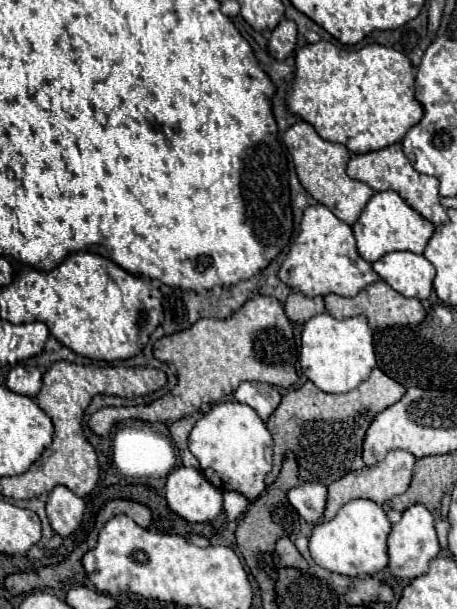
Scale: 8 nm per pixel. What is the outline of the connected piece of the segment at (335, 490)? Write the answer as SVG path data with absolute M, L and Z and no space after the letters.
M393 450L387 454L387 458L383 462L377 462L377 466L365 466L361 470L349 472L345 474L345 478L333 482L329 486L329 496L327 496L327 508L325 508L325 520L333 520L335 514L339 512L339 508L343 508L349 500L355 498L367 498L377 502L379 506L383 506L385 502L389 502L393 496L403 494L409 488L411 476L413 476L413 468L415 468L417 458L407 452L407 450Z

